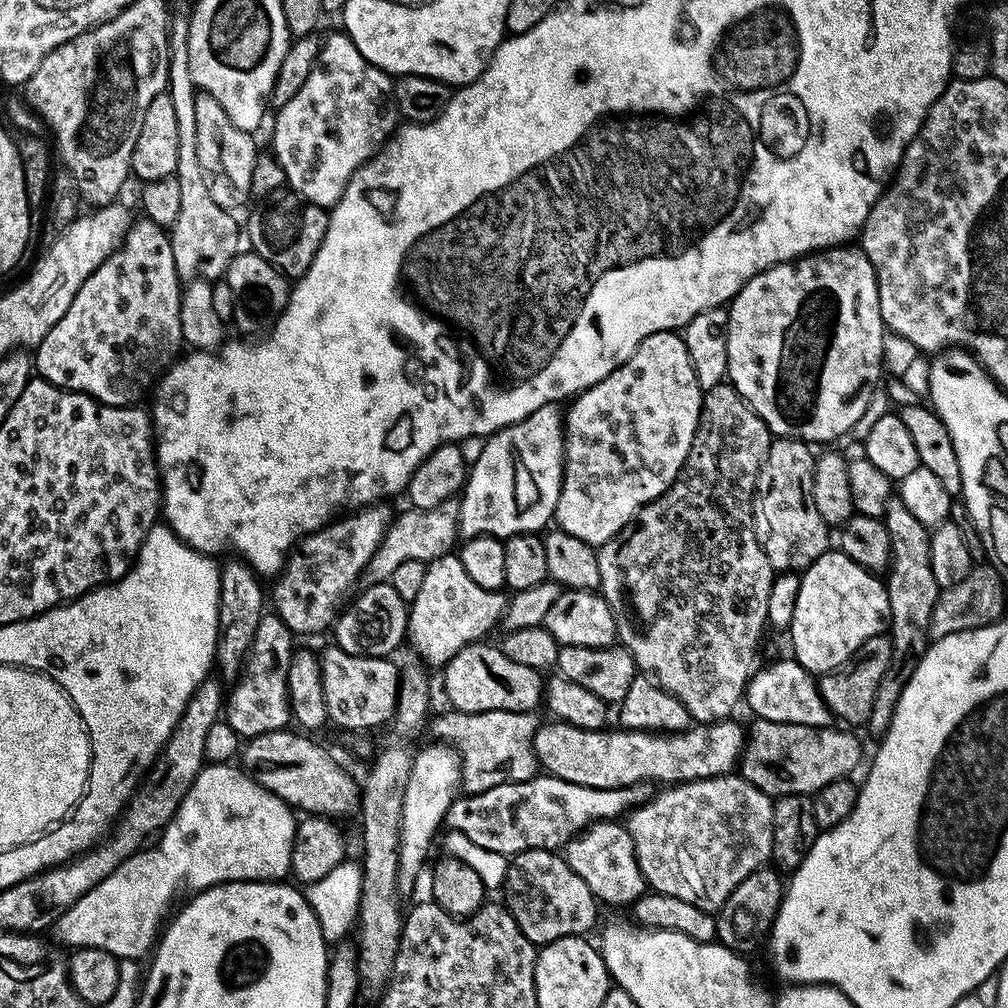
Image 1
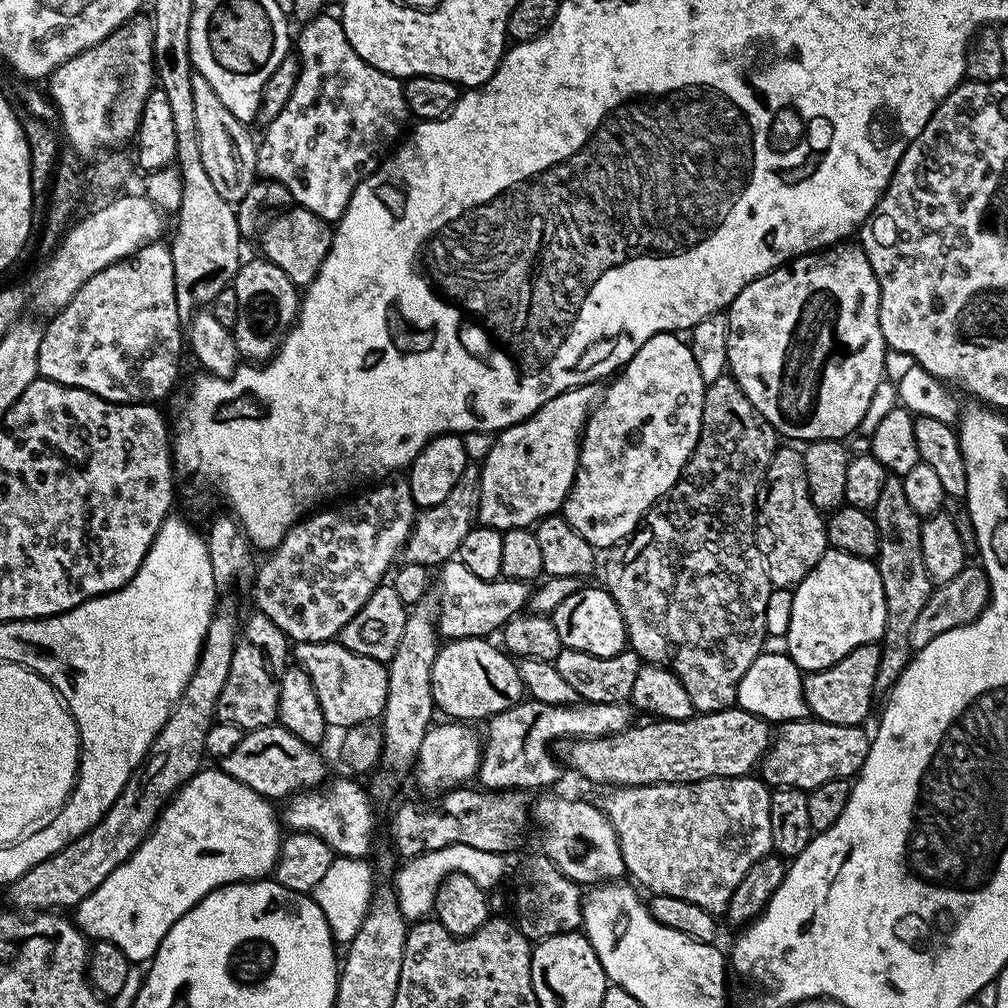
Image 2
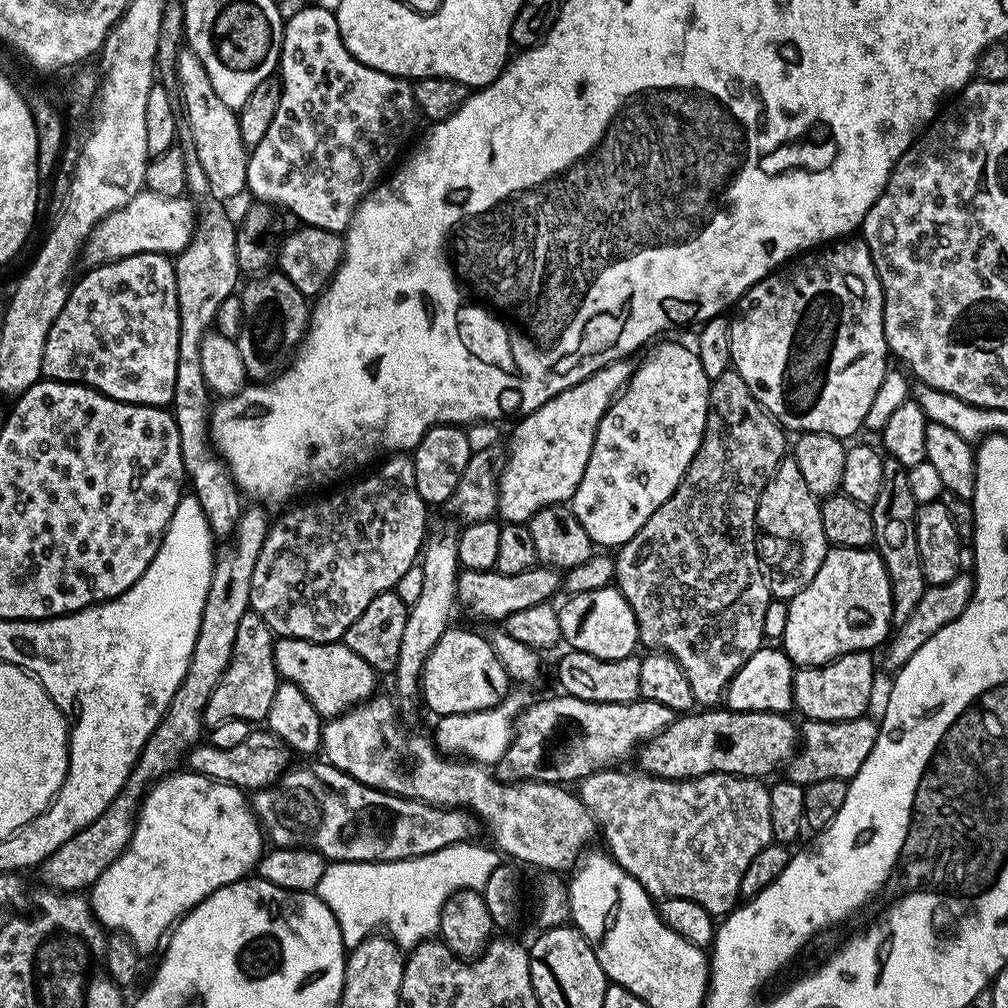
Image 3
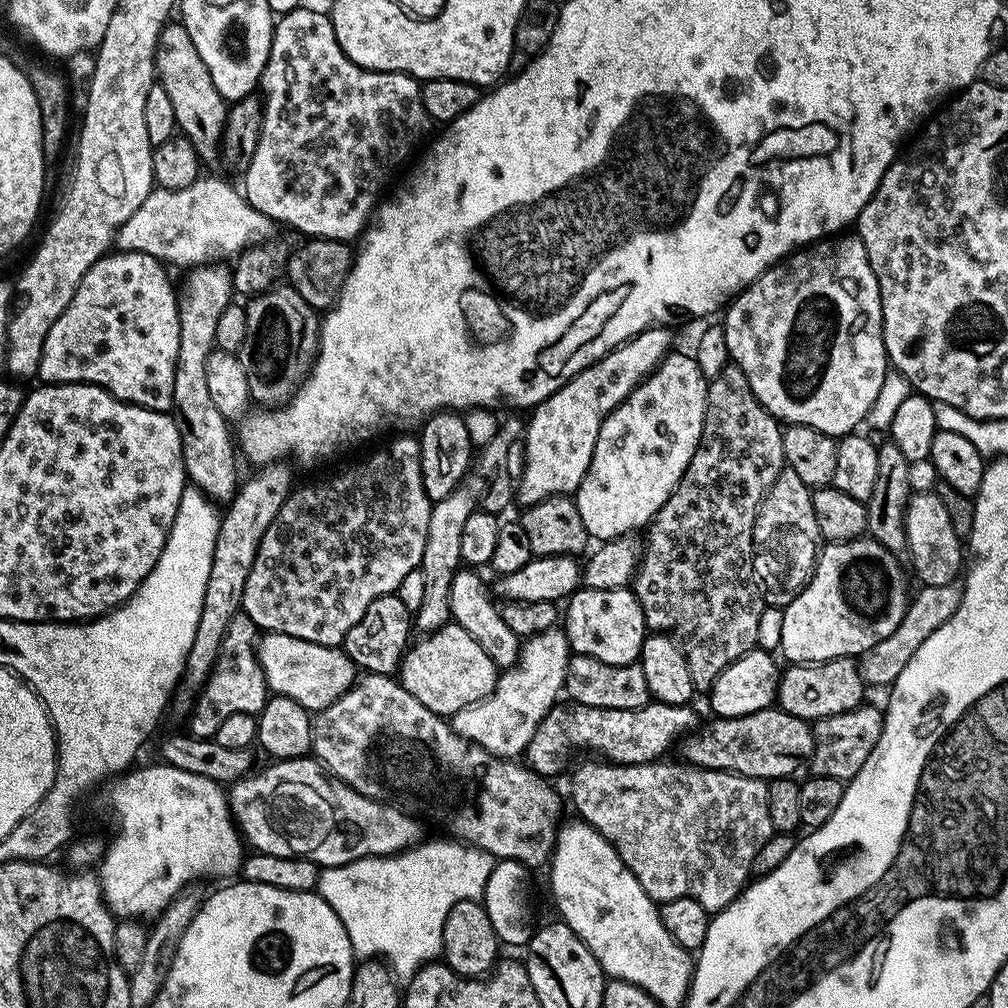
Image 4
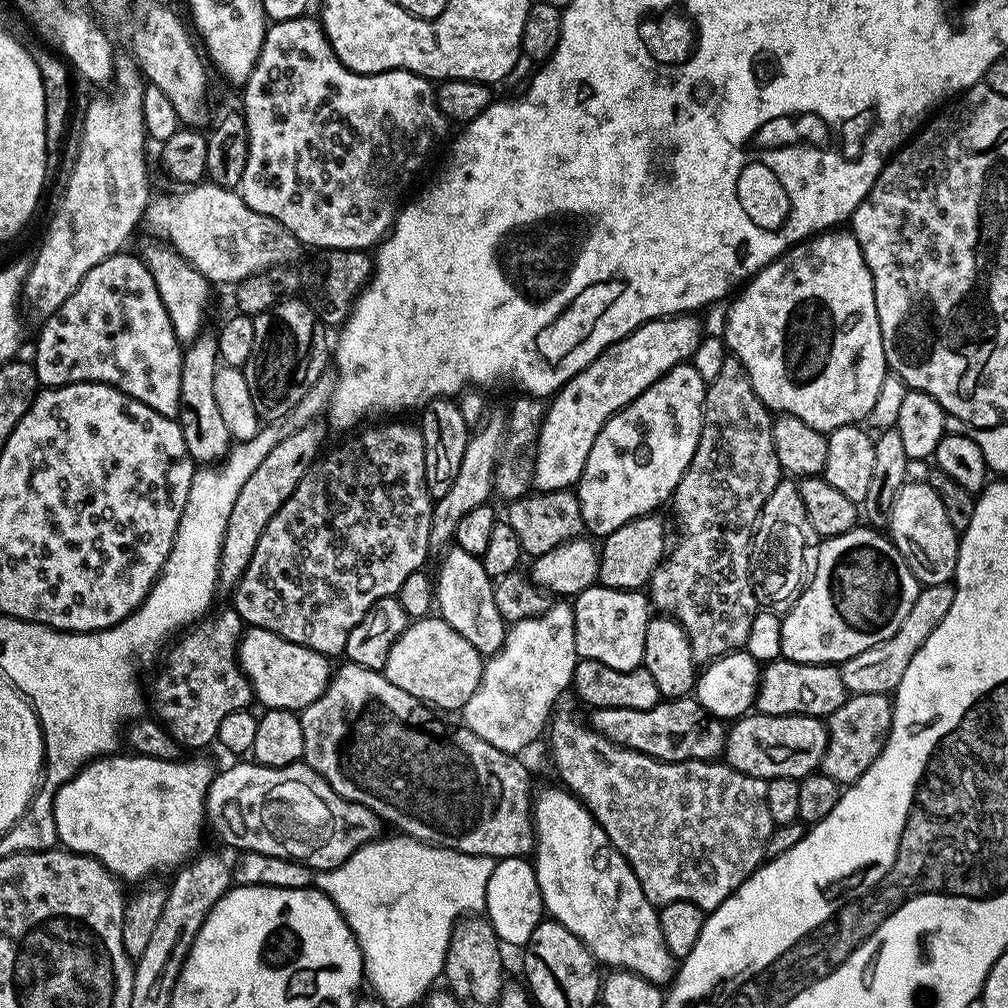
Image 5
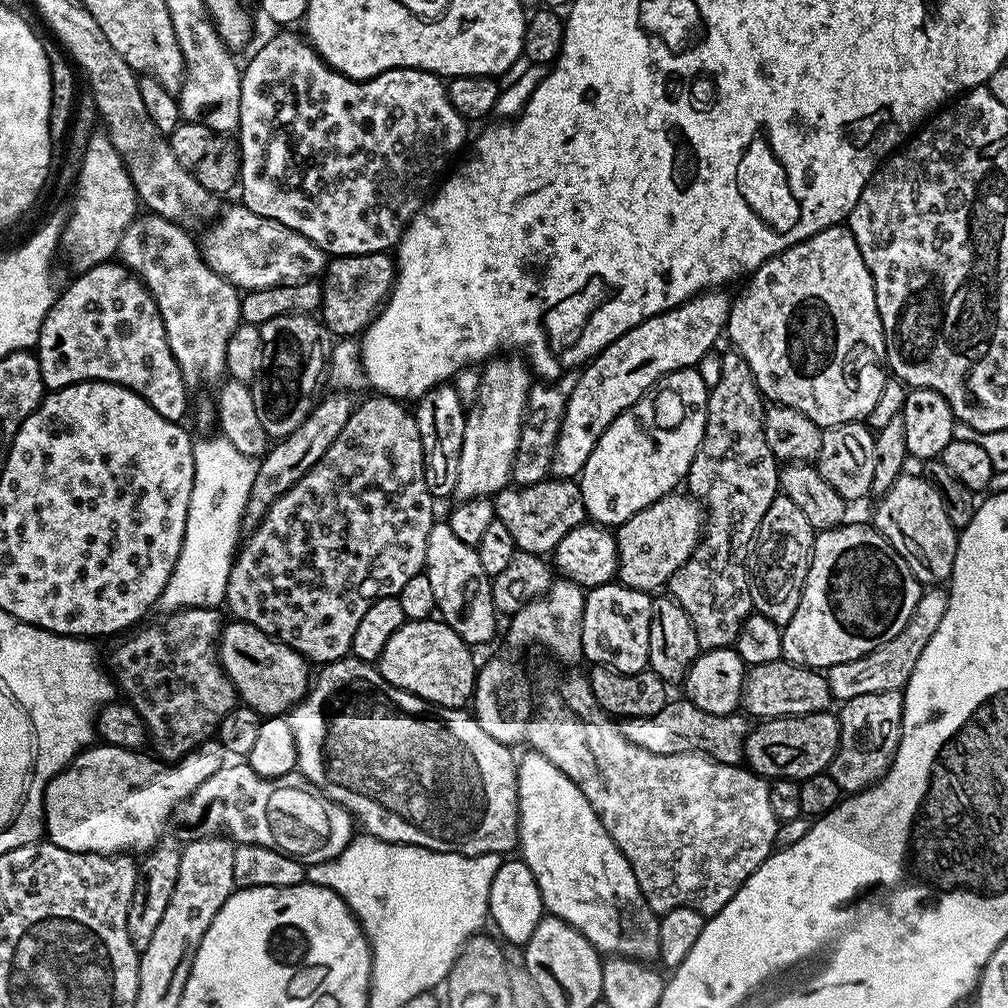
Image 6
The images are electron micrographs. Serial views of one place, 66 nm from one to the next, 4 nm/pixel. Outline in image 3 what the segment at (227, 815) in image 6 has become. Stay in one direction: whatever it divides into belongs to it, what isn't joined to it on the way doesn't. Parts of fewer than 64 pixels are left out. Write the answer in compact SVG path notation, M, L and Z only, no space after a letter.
M319 763L308 764L305 768L289 767L276 783L268 788L259 789L251 797L252 811L256 813L267 839L275 847L313 848L315 852L322 853L328 862L353 860L374 864L385 860L409 860L415 856L434 854L446 846L471 841L482 832L480 821L463 807L440 808L436 804L427 804L421 800L392 796L389 792L379 792L377 788L371 788L350 778L350 774L338 770L333 764Z

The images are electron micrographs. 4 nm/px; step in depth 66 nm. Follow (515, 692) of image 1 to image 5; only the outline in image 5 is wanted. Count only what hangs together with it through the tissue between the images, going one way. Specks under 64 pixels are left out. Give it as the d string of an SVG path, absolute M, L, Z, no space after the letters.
M416 618L408 629L390 646L386 666L382 669L384 676L398 690L406 690L414 698L421 700L436 710L445 713L463 709L464 704L478 690L478 682L484 673L485 657L480 655L458 630L439 618Z

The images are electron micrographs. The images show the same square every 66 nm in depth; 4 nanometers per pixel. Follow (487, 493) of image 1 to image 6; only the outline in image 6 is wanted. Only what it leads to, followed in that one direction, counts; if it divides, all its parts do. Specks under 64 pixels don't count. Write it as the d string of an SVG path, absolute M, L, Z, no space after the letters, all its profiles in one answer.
M708 290L699 296L680 304L676 308L669 308L648 320L634 326L626 334L619 336L613 344L607 344L599 356L593 356L582 371L576 376L574 390L568 395L568 408L564 411L564 421L560 423L560 434L556 437L556 452L552 456L551 475L556 478L576 478L586 466L586 458L590 458L590 450L602 438L602 434L638 398L662 379L668 372L677 372L680 368L696 368L701 358L717 346L716 339L722 336L728 323L728 309L730 296L724 290Z

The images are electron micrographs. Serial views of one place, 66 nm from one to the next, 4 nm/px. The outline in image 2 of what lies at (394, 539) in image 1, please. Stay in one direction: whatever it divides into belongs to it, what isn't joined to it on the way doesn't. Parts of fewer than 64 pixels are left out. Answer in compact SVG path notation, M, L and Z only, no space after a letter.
M469 466L462 470L462 478L446 494L443 502L438 502L438 506L430 506L417 511L416 522L412 533L408 536L408 542L402 549L402 560L406 564L421 564L430 570L445 564L447 560L456 556L458 546L462 546L462 538L477 519L476 505L480 502L480 469L476 466Z

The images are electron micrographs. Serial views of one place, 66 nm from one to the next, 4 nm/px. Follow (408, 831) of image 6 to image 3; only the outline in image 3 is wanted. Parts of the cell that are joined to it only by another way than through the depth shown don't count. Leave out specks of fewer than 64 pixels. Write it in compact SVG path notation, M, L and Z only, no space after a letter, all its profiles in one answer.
M373 695L372 699L356 705L340 716L331 717L325 723L322 756L327 763L350 774L350 778L371 788L377 788L379 792L389 792L392 796L405 796L408 800L421 800L427 804L436 804L440 808L467 806L486 832L492 835L491 843L505 857L513 856L524 864L533 864L536 870L560 874L565 871L563 868L572 870L577 867L585 851L584 843L592 835L595 837L598 829L590 810L580 801L575 791L567 792L564 784L547 784L541 780L505 782L491 767L465 762L460 758L449 758L438 751L429 737L427 740L420 732L407 732L399 714L396 713L397 701L391 695L380 695Z

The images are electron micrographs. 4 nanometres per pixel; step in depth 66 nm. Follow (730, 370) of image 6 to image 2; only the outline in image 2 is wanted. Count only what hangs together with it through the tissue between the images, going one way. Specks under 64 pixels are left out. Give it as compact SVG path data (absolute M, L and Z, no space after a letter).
M725 374L719 376L719 378L713 382L713 384L707 385L704 390L704 405L702 406L702 426L700 427L700 437L696 443L695 450L690 454L690 458L686 462L686 466L682 470L682 474L676 480L676 484L671 488L668 493L665 494L659 502L655 504L653 508L644 515L643 520L640 521L639 528L628 537L627 540L615 545L607 553L608 561L603 561L602 572L604 568L604 580L602 580L603 587L607 588L610 595L614 598L614 602L618 602L618 610L622 610L622 622L626 626L626 634L628 635L628 648L633 652L637 652L640 655L641 661L650 663L650 664L662 664L672 669L675 672L676 677L682 682L682 686L686 686L686 694L690 694L690 702L692 703L693 709L697 713L701 712L721 712L727 708L733 707L736 704L736 687L738 682L742 682L742 674L746 674L746 670L750 670L750 666L755 662L755 660L760 656L760 653L765 651L766 644L766 633L764 627L766 626L766 602L770 598L772 593L773 586L768 577L768 569L764 563L764 556L760 553L760 546L758 543L758 537L756 535L756 513L758 511L758 489L765 483L766 477L768 475L768 467L772 461L772 456L776 453L778 447L778 433L776 429L770 426L770 422L766 422L766 418L762 418L762 414L758 414L758 410L754 410L754 406L750 402L750 398L746 398L744 391L738 386L738 382L731 374Z

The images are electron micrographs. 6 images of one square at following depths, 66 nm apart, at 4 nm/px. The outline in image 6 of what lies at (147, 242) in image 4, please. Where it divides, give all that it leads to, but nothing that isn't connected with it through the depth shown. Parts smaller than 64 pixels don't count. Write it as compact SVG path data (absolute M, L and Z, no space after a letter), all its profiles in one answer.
M237 206L219 213L208 237L202 240L204 261L222 278L240 290L278 288L281 284L315 281L326 267L326 254L302 234L282 226L282 222L262 218L248 208Z

